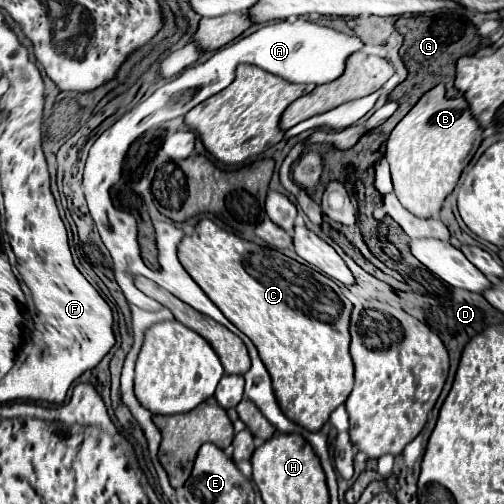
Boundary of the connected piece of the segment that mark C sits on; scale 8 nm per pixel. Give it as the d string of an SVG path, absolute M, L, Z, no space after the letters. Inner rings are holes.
M208 218L200 220L196 232L180 242L178 258L184 270L222 310L222 314L254 342L272 378L276 400L286 418L294 420L298 426L310 432L318 432L330 418L332 410L346 402L354 384L354 366L348 352L348 320L352 312L352 302L342 294L338 284L326 274L300 264L274 248L246 242L236 234L218 228Z

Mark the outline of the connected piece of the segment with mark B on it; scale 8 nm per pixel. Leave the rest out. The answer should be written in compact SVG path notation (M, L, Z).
M444 86L426 92L396 124L386 144L386 160L392 170L394 194L400 204L418 218L438 218L442 202L454 190L480 142L482 128L476 124L462 96L446 98Z

